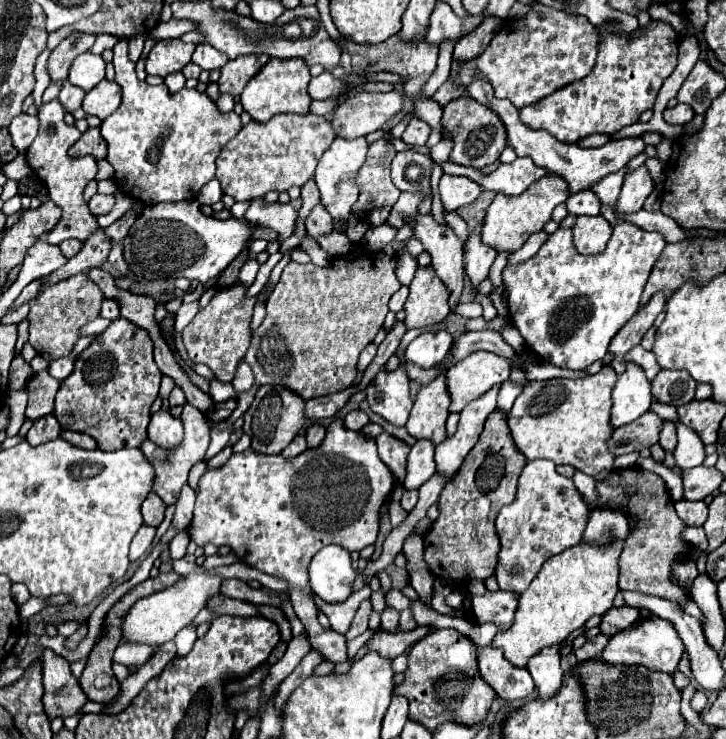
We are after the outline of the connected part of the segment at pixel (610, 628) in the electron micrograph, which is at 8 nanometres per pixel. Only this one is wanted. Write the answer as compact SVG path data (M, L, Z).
M621 606L621 608L611 608L605 612L603 622L601 622L601 632L607 636L615 636L617 632L631 628L635 622L639 622L641 614L637 608L631 606Z

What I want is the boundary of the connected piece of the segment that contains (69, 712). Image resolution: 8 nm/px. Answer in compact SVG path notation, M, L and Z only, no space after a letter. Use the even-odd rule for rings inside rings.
M53 650L43 652L43 706L49 720L73 716L87 702L77 678L69 670L69 662Z

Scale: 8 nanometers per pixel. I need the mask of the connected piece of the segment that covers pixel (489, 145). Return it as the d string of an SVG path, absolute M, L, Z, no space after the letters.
M469 96L457 98L443 108L441 126L443 134L449 134L453 138L453 150L449 160L461 166L471 166L475 170L481 170L493 164L499 158L501 150L507 146L507 134L503 132L503 124L499 124L499 116L487 112L487 108L483 108L475 100L469 100Z

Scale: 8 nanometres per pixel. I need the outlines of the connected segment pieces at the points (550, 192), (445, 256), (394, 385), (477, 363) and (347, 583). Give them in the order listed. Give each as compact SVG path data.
M557 174L543 176L541 180L533 182L519 196L497 194L495 200L491 202L491 206L485 212L485 222L483 222L483 230L481 230L481 242L491 246L491 248L495 248L497 252L515 252L515 250L519 250L533 232L539 232L551 220L553 208L557 204L565 202L567 198L569 198L567 182Z
M417 212L413 216L403 216L403 220L413 228L413 234L431 254L431 264L437 276L447 284L451 292L449 306L455 306L463 290L463 242L449 226L439 224L431 212Z
M397 368L395 372L381 370L367 386L367 402L369 408L389 424L405 426L413 400L409 394L409 380L403 376L403 368Z
M475 352L447 370L445 382L451 396L449 412L461 412L471 400L483 396L495 384L509 378L511 366L491 352Z
M333 546L321 548L309 564L309 584L327 604L341 604L353 594L353 582L357 572L351 568L351 556L347 550Z

